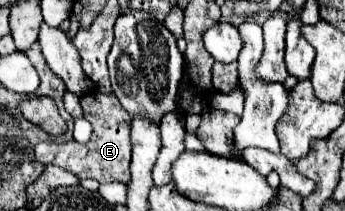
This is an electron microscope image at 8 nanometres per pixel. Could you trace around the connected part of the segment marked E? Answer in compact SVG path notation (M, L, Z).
M97 90L81 96L81 106L83 106L83 116L93 126L91 140L87 144L79 144L75 140L41 142L35 148L35 158L43 164L55 164L55 166L65 168L69 172L75 172L75 176L79 176L79 178L93 178L99 184L127 182L131 178L131 174L129 174L131 116L127 114L127 110L123 110L121 102L113 94L99 94Z

